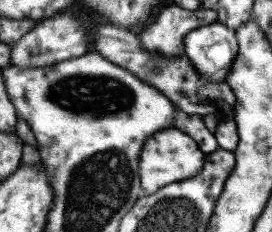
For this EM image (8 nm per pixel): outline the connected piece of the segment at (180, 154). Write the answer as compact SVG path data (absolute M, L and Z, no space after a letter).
M161 130L161 134L155 134L155 138L149 138L145 144L145 150L141 154L141 182L143 182L143 196L150 196L159 192L161 188L172 185L173 183L196 178L204 167L206 156L199 150L197 142L177 130Z

